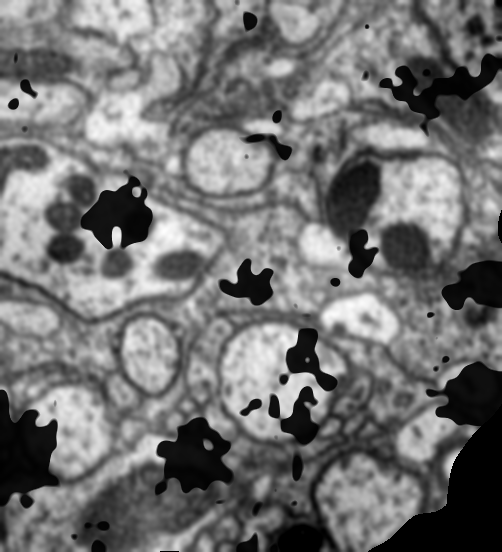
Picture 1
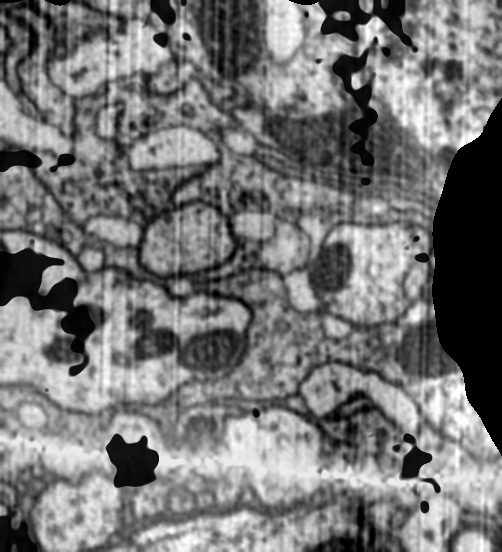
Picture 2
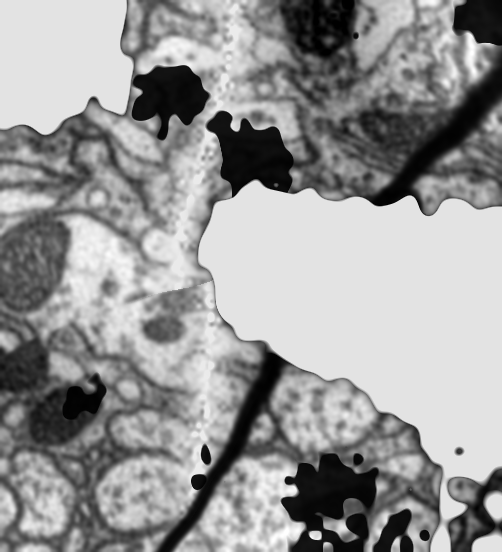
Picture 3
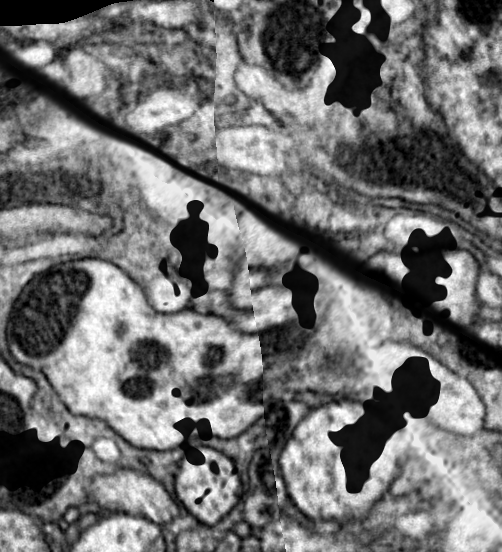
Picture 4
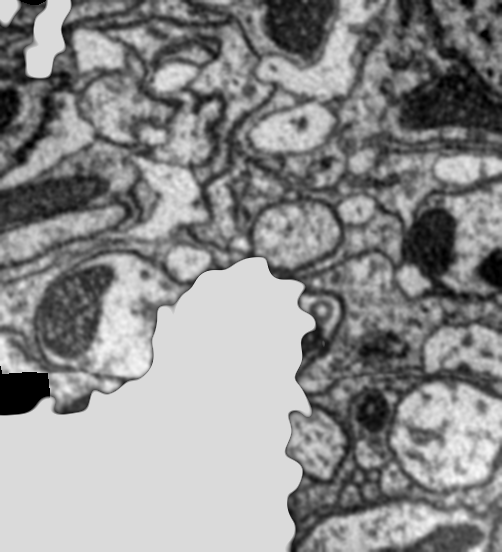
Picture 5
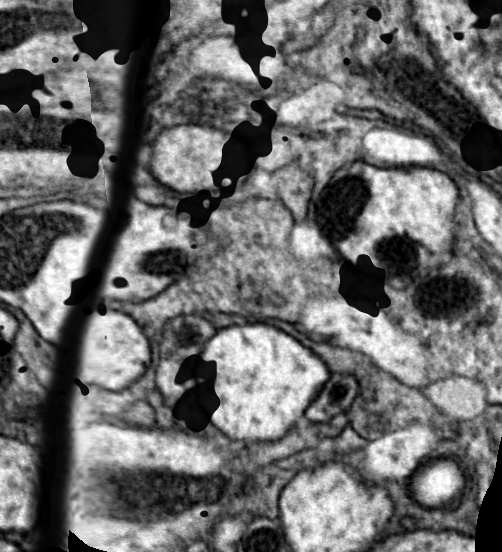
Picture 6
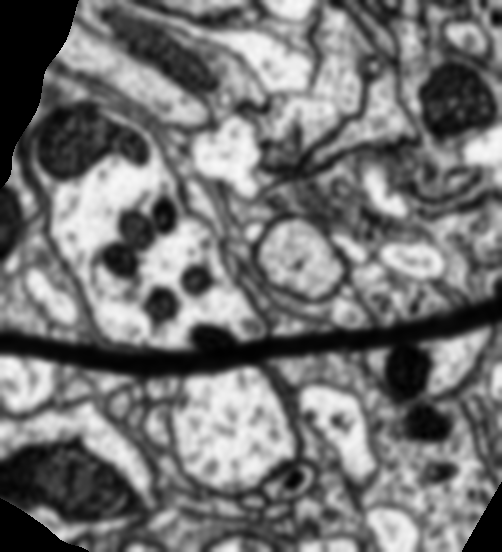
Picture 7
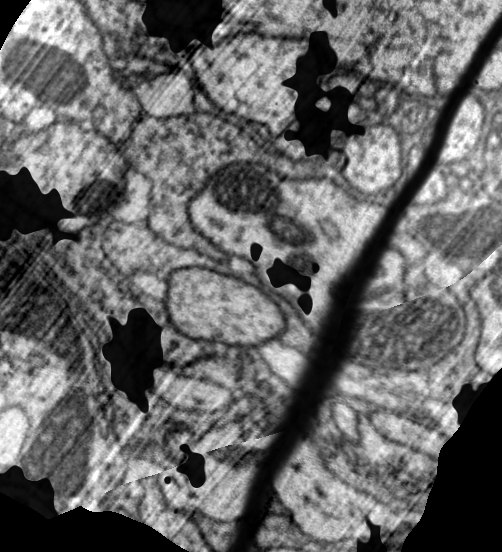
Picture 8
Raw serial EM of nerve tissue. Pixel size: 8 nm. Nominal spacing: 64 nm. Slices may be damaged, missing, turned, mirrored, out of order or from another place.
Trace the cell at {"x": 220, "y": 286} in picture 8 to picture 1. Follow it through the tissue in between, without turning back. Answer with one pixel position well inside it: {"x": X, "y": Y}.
{"x": 221, "y": 162}

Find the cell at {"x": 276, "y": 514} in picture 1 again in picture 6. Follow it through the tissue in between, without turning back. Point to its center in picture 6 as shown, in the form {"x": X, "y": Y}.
{"x": 230, "y": 532}

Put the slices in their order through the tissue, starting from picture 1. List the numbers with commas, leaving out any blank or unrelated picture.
1, 7, 6, 5, 4, 3, 2, 8

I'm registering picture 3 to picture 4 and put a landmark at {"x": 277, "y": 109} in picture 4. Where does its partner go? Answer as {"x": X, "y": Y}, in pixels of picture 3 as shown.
{"x": 306, "y": 82}

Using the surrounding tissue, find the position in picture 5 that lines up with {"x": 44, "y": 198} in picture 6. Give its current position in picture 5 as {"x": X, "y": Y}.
{"x": 82, "y": 258}

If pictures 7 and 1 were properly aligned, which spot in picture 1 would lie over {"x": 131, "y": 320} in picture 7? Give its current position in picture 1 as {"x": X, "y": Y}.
{"x": 104, "y": 290}

